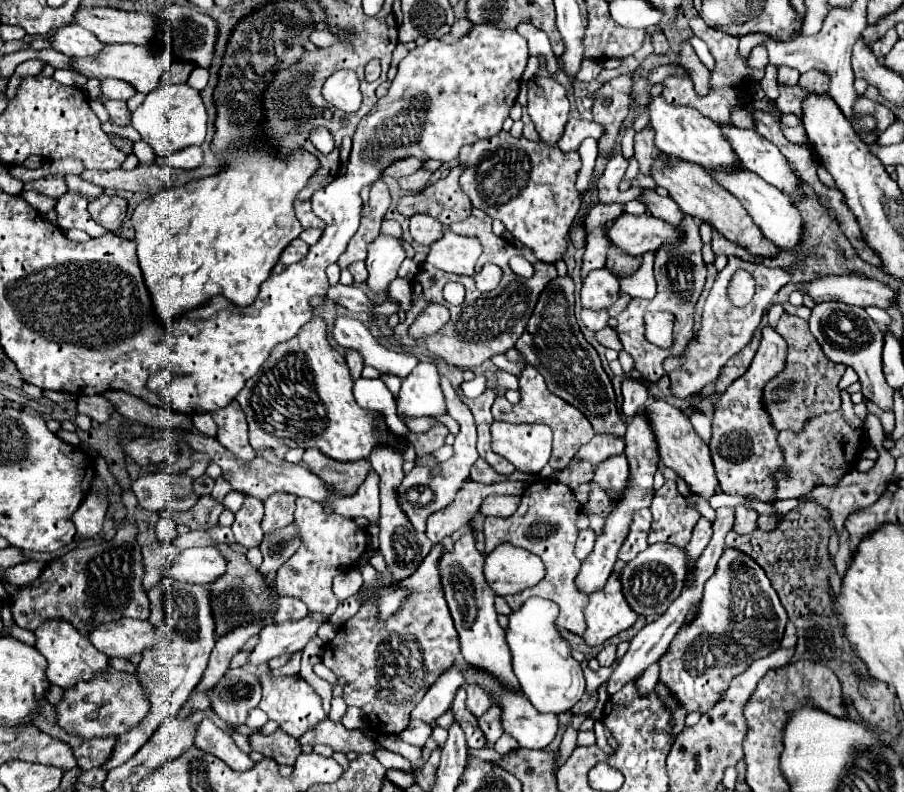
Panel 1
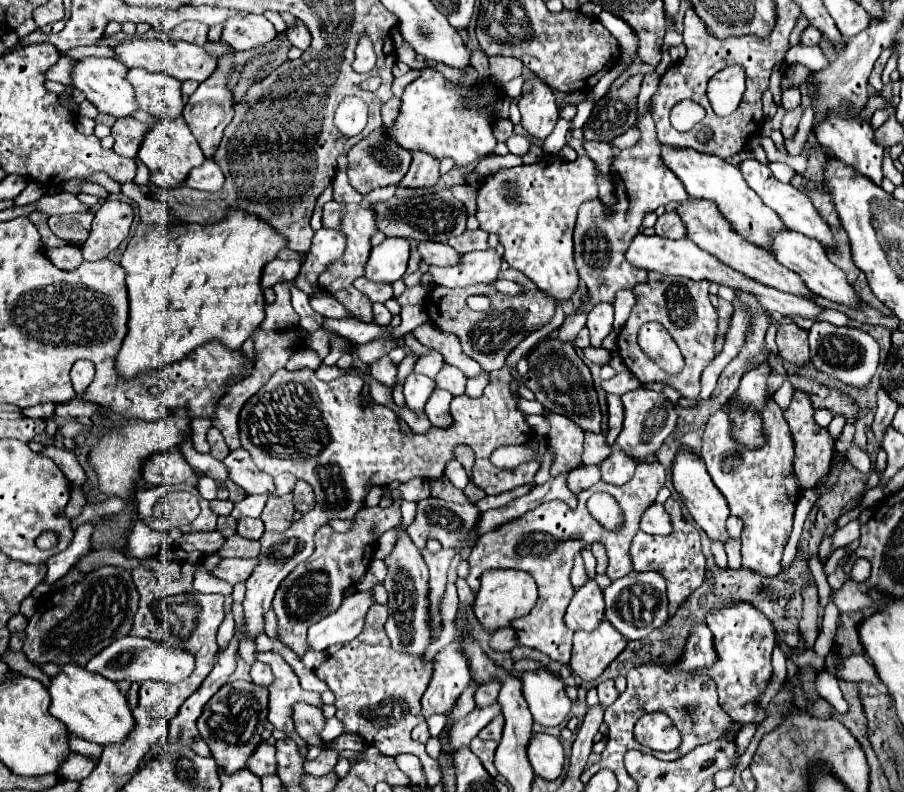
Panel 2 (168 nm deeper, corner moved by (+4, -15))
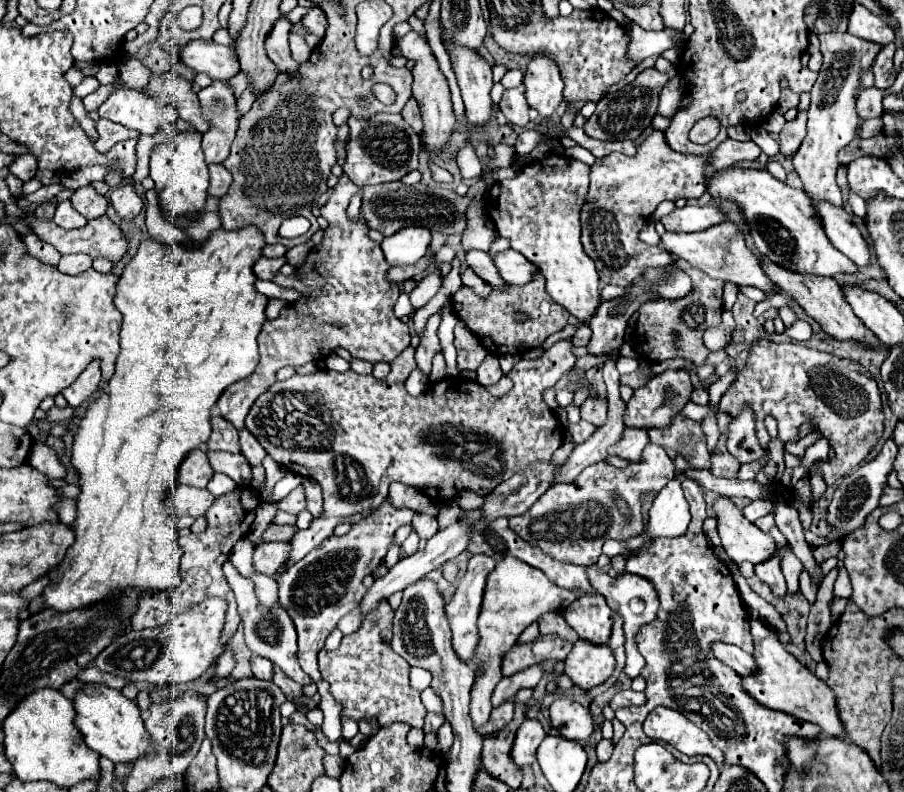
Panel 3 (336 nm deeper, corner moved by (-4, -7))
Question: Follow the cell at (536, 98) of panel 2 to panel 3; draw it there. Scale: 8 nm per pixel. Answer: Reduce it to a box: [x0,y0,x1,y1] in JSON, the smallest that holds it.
[523,52,563,116]

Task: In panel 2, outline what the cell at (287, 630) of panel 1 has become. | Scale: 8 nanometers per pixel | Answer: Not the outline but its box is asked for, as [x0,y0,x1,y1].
[307,590,373,652]

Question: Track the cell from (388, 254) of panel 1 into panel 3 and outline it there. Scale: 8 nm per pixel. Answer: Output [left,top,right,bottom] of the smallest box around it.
[381,228,431,266]

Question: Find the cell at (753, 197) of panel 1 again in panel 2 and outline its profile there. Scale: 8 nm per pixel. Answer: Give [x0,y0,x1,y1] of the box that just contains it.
[771,230,859,308]

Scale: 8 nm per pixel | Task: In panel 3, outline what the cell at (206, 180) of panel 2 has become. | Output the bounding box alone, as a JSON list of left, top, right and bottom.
[209,164,231,198]

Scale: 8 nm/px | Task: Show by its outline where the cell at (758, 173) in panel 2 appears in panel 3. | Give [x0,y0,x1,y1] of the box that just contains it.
[813,200,871,266]

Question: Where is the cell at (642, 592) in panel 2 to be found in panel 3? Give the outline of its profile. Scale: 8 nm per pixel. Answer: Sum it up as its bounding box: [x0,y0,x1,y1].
[587,564,659,680]

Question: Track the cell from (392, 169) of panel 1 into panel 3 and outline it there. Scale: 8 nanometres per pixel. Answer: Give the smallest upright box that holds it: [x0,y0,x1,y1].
[343,112,421,186]

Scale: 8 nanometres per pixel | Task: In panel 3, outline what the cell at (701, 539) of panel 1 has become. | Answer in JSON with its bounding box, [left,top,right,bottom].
[713,642,757,676]

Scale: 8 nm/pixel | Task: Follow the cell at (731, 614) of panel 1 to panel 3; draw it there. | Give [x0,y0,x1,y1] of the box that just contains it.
[743,620,845,738]

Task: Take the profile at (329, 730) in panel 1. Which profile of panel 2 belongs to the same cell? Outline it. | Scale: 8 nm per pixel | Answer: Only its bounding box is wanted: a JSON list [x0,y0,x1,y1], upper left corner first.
[293,702,325,748]

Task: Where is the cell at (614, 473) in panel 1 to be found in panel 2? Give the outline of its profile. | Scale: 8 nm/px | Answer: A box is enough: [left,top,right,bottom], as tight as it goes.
[601,448,637,486]

